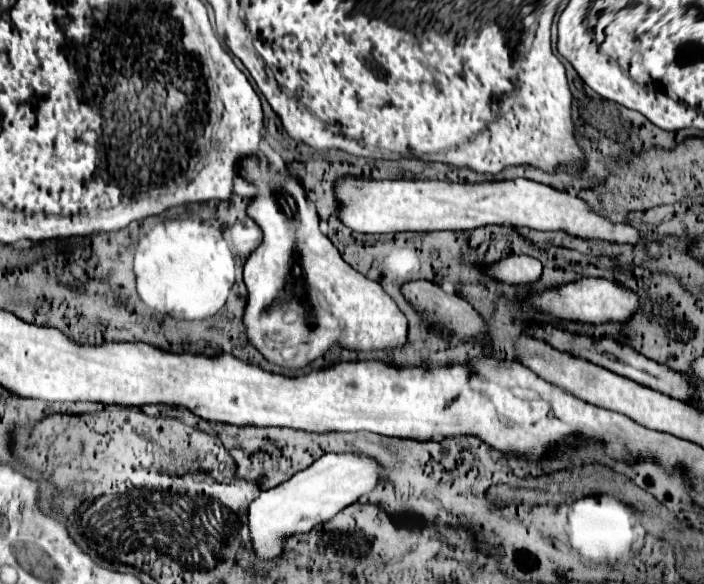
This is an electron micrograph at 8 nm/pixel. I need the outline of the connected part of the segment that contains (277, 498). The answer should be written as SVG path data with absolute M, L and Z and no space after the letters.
M324 454L310 468L294 474L288 482L260 492L248 508L250 538L256 558L262 562L274 560L282 552L284 536L310 532L316 524L322 524L342 508L360 500L364 492L370 492L378 484L380 470L382 466L364 454Z

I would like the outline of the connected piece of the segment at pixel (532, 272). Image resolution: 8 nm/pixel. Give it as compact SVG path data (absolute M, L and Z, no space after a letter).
M508 256L490 266L484 266L482 272L502 284L526 286L540 280L542 264L532 256Z

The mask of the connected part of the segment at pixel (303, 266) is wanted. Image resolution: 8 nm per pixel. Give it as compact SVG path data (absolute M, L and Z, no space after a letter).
M246 156L238 162L238 174L258 192L248 202L246 214L262 228L262 244L244 264L244 282L248 288L248 304L244 326L248 340L274 364L284 368L302 368L322 356L332 344L348 350L388 350L406 342L406 316L380 284L368 280L348 266L334 244L320 232L314 202L308 198L298 174L286 166L284 178L274 178L274 168L260 156Z

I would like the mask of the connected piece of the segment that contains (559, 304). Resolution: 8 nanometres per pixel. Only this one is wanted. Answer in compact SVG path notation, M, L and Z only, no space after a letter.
M582 278L578 282L566 284L562 288L544 292L540 296L534 296L530 300L530 304L538 310L546 310L550 314L554 314L556 318L562 320L580 320L580 322L588 322L588 324L606 324L606 322L626 322L636 308L640 306L640 300L634 292L624 290L622 286L618 286L612 280L606 278Z

